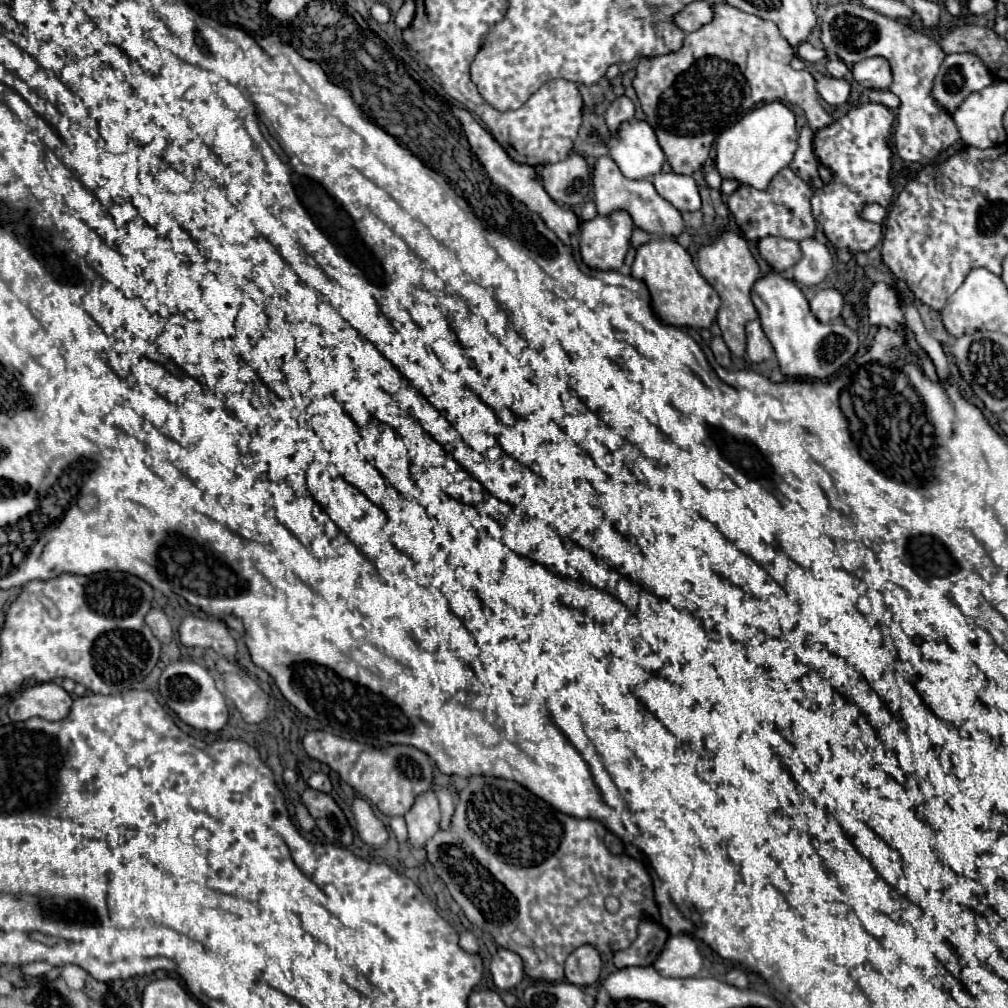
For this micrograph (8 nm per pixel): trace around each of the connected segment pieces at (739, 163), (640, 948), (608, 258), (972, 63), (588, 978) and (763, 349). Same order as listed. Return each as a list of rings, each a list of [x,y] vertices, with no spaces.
[[[780,101],[756,105],[748,111],[736,125],[722,131],[716,139],[716,169],[722,179],[734,179],[740,185],[750,185],[754,189],[766,189],[772,177],[792,163],[794,151],[798,147],[796,117]]]
[[[642,921],[638,927],[638,939],[628,949],[614,955],[614,965],[618,969],[632,965],[652,965],[660,955],[666,939],[668,931],[660,923]]]
[[[616,211],[608,217],[596,217],[582,223],[580,257],[592,269],[620,269],[630,249],[634,223],[628,213]]]
[[[974,53],[946,55],[940,73],[934,83],[934,97],[940,105],[952,113],[964,99],[976,89],[984,89],[992,83],[992,75],[986,65]]]
[[[582,945],[574,949],[564,963],[566,979],[574,985],[592,985],[594,981],[598,981],[600,969],[602,961],[594,945]]]
[[[758,319],[750,321],[746,325],[746,335],[748,335],[748,357],[754,361],[754,363],[760,363],[760,361],[766,361],[770,359],[770,355],[774,353],[772,351],[772,345],[770,341],[766,339],[764,331],[762,331],[762,325]]]

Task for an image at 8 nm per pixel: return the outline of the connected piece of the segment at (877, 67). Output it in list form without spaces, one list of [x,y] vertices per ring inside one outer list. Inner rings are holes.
[[[870,57],[856,63],[852,67],[854,79],[856,79],[856,71],[858,71],[858,83],[868,89],[888,89],[892,79],[890,65],[884,57]]]

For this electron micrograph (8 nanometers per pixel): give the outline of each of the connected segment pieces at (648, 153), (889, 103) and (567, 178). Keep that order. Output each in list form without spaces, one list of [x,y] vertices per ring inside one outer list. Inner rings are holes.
[[[646,121],[622,123],[616,137],[606,137],[610,157],[628,179],[646,179],[662,171],[666,161],[654,129]]]
[[[870,91],[870,93],[868,93],[868,99],[870,99],[872,103],[882,103],[882,105],[886,105],[888,109],[896,109],[896,107],[900,105],[898,97],[896,97],[894,93],[890,93],[890,91]]]
[[[570,153],[564,161],[546,165],[542,171],[542,183],[554,201],[566,205],[582,203],[592,189],[592,175],[586,157]]]

